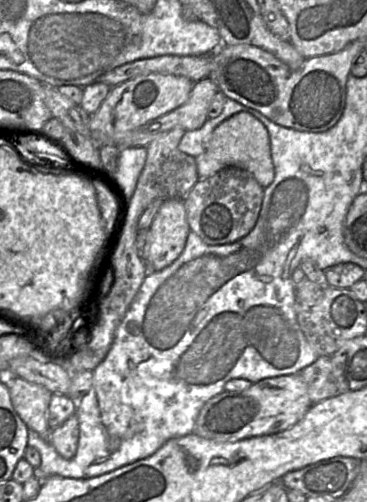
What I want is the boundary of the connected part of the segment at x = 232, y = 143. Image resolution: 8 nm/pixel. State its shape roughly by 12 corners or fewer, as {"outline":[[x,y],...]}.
{"outline":[[239,112],[195,159],[199,179],[227,167],[264,188],[275,177],[268,130]]}

